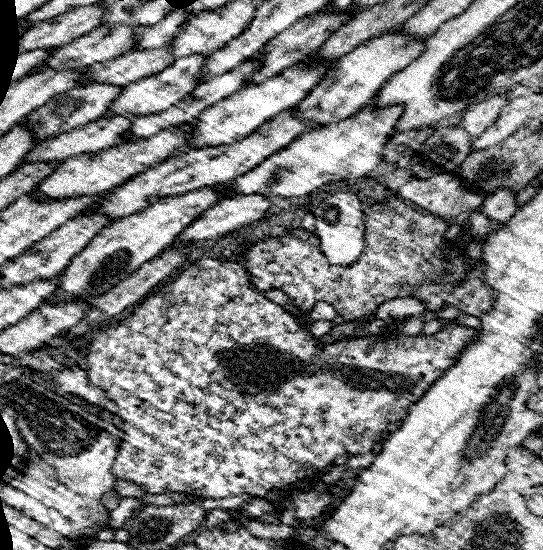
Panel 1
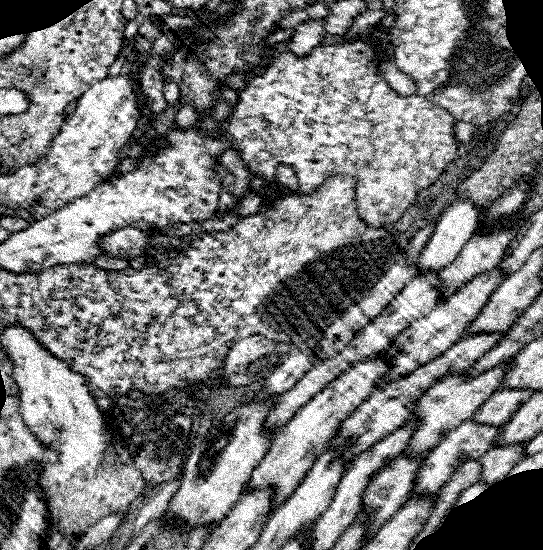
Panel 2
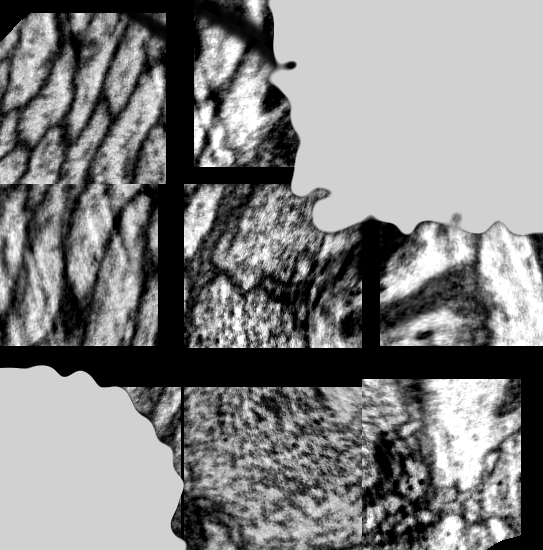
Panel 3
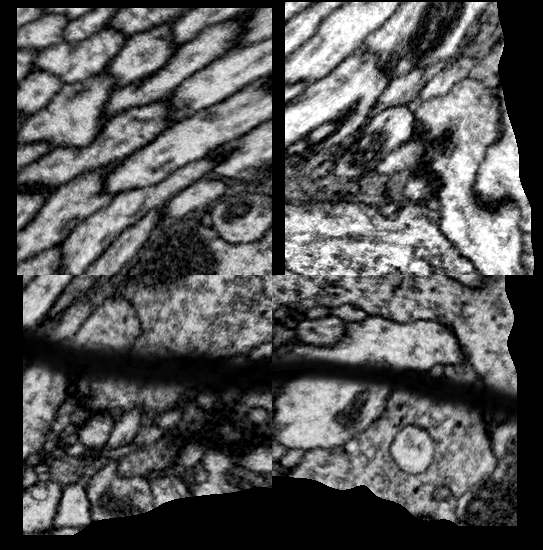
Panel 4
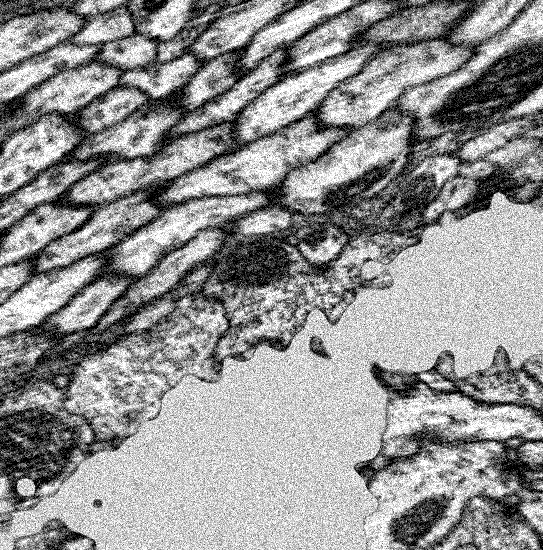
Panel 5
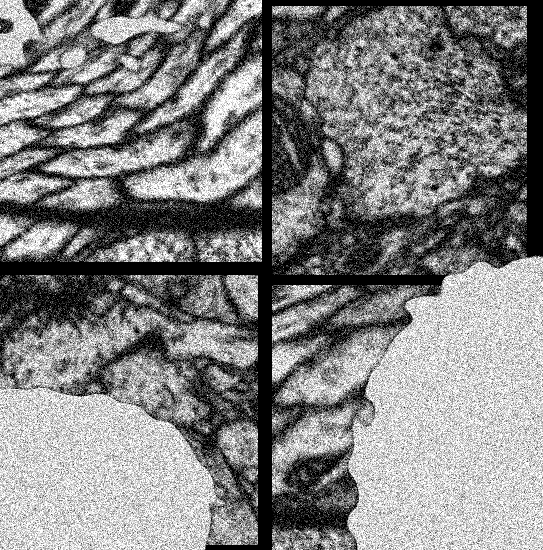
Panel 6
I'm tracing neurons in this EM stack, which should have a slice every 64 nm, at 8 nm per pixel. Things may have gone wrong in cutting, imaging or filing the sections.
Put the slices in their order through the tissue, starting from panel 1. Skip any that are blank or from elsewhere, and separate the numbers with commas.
1, 3, 6, 5, 4, 2

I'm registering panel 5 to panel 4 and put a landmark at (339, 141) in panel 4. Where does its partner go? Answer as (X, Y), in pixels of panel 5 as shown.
(394, 179)

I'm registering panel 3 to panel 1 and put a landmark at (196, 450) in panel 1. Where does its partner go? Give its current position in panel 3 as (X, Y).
(311, 509)

